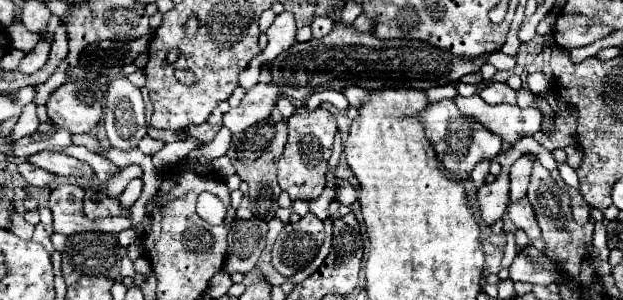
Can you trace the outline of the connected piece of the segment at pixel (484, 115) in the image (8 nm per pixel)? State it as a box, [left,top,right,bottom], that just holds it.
[453,95,539,145]

